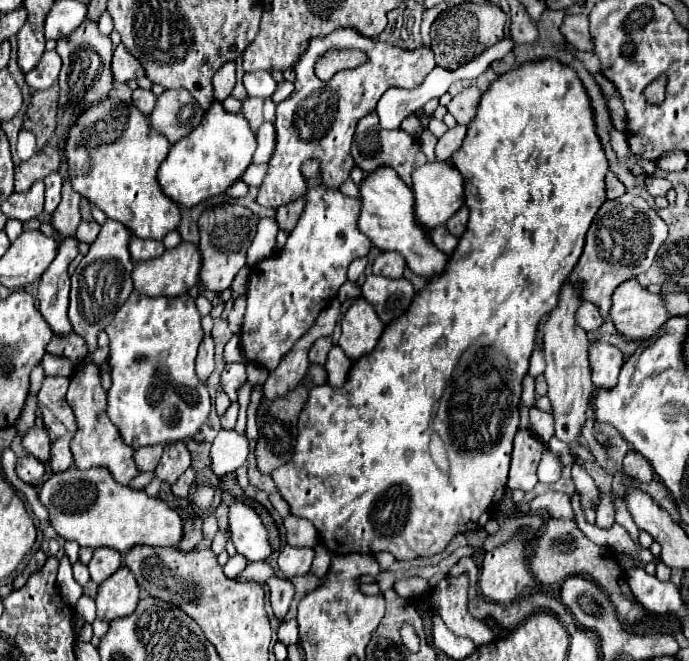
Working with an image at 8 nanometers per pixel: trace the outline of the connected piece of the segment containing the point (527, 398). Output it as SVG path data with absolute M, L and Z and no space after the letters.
M527 375L527 377L523 379L521 403L523 403L525 407L533 407L533 403L535 403L535 377L531 377L531 375Z

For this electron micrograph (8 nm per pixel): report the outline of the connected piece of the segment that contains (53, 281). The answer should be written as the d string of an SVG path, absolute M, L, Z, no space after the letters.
M69 237L59 243L57 257L49 265L49 269L39 279L39 311L43 319L49 323L51 331L59 337L67 337L73 333L71 321L67 317L69 307L69 263L77 257L77 239Z

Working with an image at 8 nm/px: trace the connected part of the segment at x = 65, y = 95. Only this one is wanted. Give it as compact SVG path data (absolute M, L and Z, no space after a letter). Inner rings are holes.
M85 17L85 21L67 39L57 39L57 53L63 59L63 67L59 73L59 87L61 87L59 105L63 105L65 111L63 111L63 117L59 117L59 121L57 121L55 133L59 135L59 149L63 153L67 127L71 127L73 119L89 103L99 103L101 99L105 99L113 87L113 75L111 75L113 45L111 45L109 37L99 33L97 23L91 21L89 17Z

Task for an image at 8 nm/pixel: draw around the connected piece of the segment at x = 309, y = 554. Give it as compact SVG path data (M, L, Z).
M285 545L279 553L279 569L283 571L283 575L287 579L297 577L297 575L305 575L311 569L311 561L313 561L313 549L311 547L291 547Z

